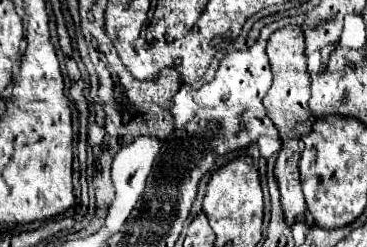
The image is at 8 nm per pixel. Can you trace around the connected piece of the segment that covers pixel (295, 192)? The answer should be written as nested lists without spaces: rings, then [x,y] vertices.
[[[286,25],[278,29],[276,33],[270,35],[268,39],[268,57],[270,57],[270,67],[274,73],[274,83],[264,97],[264,107],[268,111],[268,117],[280,131],[282,139],[282,149],[276,161],[276,179],[280,185],[280,195],[282,195],[282,207],[286,221],[292,225],[298,217],[304,217],[306,211],[306,201],[302,195],[300,187],[300,173],[298,173],[298,161],[300,161],[300,137],[308,133],[316,117],[308,109],[308,99],[310,99],[310,73],[306,65],[306,55],[304,55],[306,43],[304,43],[304,33],[300,25]]]

